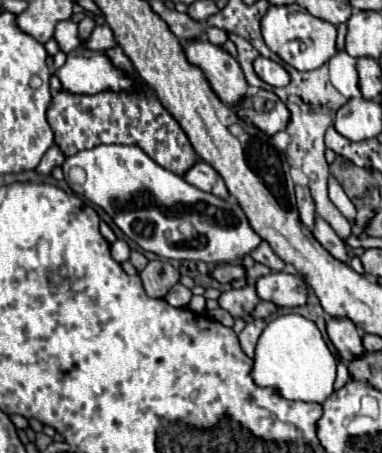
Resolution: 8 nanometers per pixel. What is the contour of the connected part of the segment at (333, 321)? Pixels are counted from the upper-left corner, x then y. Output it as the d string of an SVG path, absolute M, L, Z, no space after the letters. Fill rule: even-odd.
M330 318L326 328L328 328L328 338L332 340L332 344L336 346L340 358L346 364L350 364L352 360L356 360L364 354L362 334L358 332L358 328L354 326L352 320L348 320L348 318Z

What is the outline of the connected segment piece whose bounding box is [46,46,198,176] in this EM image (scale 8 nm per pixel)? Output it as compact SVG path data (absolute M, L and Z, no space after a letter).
M114 46L110 50L104 52L110 62L122 70L126 76L134 78L136 86L140 86L140 90L136 92L114 92L114 90L104 90L98 94L72 94L68 90L60 90L52 96L50 108L46 112L48 124L54 132L54 142L58 144L58 148L62 150L64 156L74 156L80 150L86 148L94 148L98 144L136 144L142 146L142 150L146 150L146 154L150 154L150 158L154 158L160 166L166 166L166 170L184 176L196 162L198 156L188 140L188 136L184 134L184 130L180 128L180 124L172 118L172 114L160 104L158 96L146 88L144 84L138 82L136 70L130 62L130 58L122 52L120 46Z

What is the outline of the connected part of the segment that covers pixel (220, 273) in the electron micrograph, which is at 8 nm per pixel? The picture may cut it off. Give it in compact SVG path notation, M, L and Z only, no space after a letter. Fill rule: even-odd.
M222 264L222 266L218 266L216 270L214 270L214 274L212 274L218 282L232 282L232 280L242 280L242 278L246 278L246 270L244 270L244 266L240 266L240 264Z

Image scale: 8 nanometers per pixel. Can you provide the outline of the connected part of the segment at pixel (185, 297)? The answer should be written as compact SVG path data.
M180 282L178 284L174 284L172 288L170 288L170 292L166 294L166 302L170 304L170 306L186 306L188 302L190 302L190 298L192 298L192 292L186 288L186 286L182 286Z

